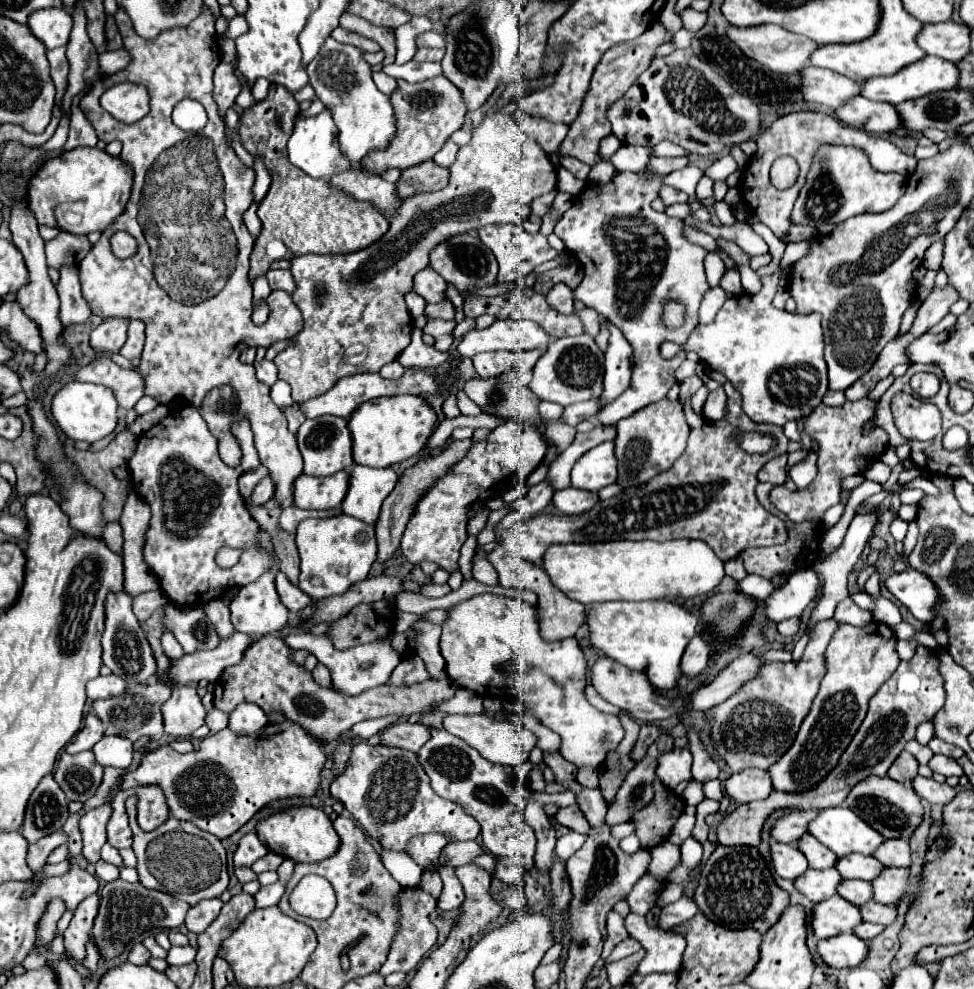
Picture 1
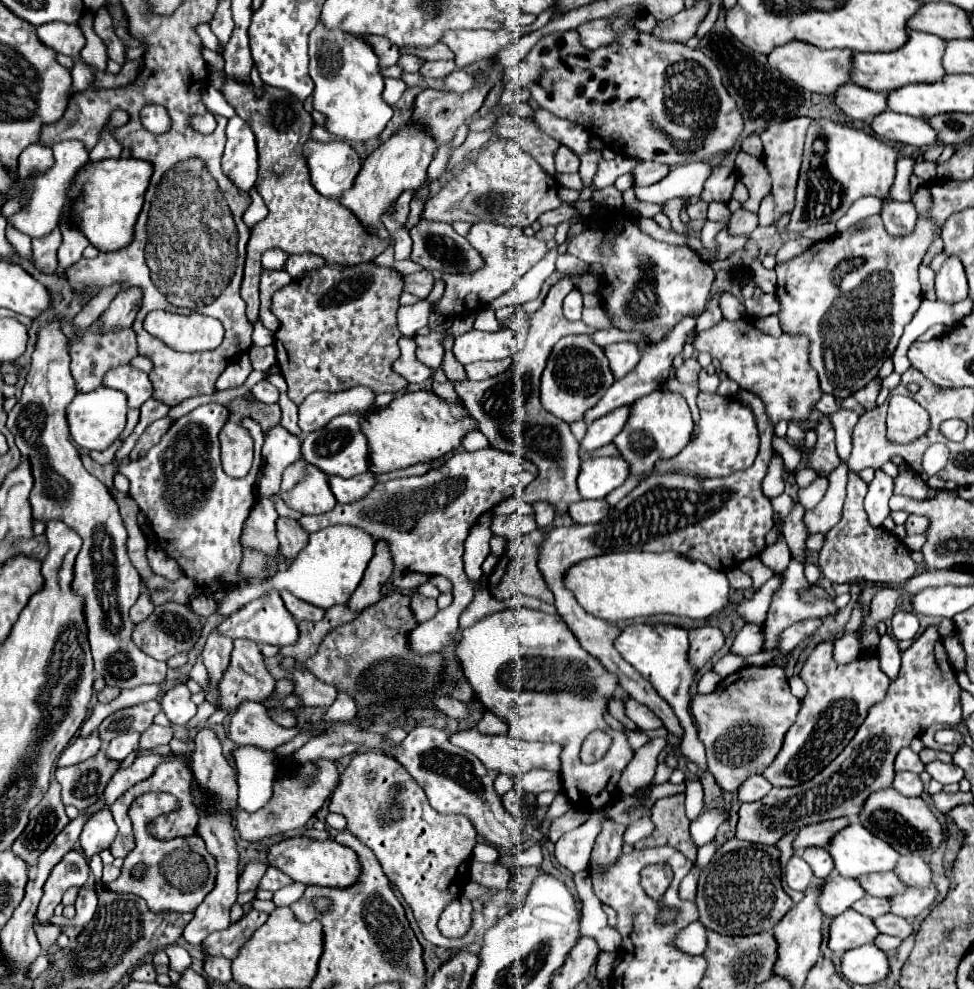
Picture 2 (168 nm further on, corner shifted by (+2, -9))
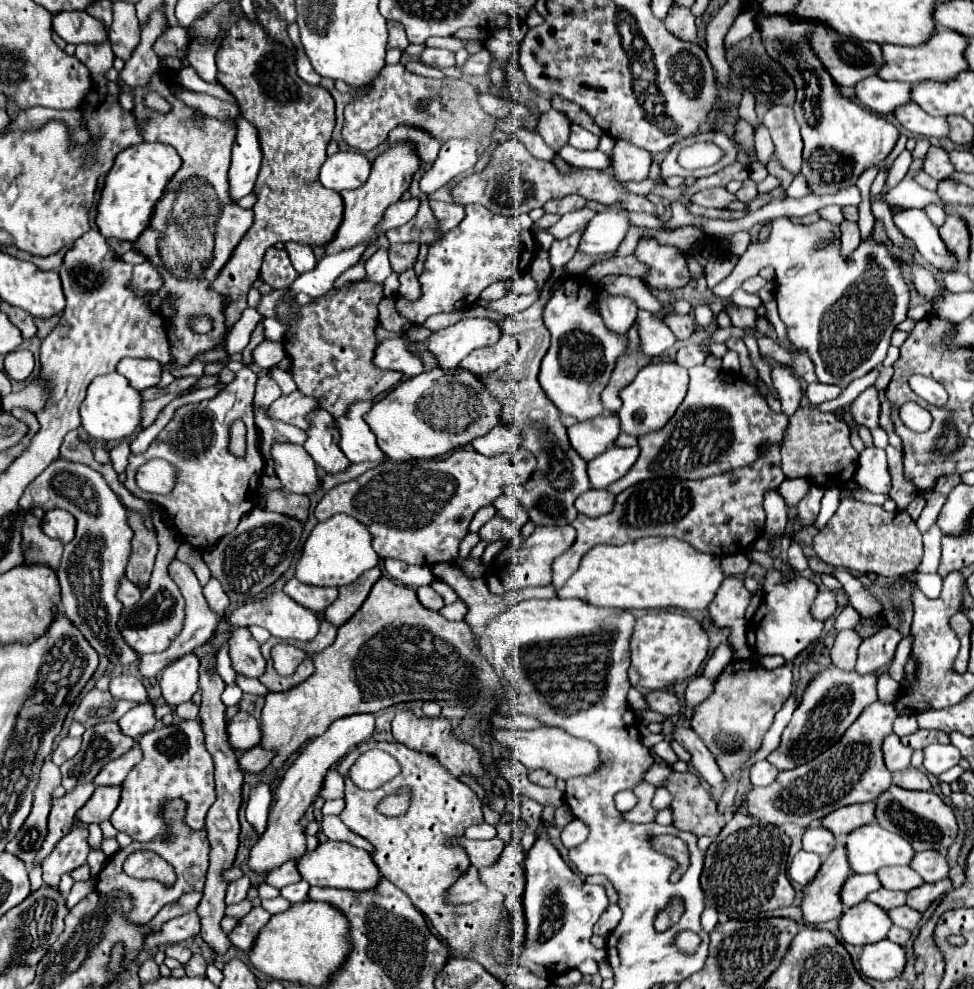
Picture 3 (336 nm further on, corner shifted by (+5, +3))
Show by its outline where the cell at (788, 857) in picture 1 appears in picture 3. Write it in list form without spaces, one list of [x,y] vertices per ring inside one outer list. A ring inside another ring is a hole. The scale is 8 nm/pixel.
[[[800,850],[790,864],[790,870],[788,870],[790,878],[796,880],[800,886],[806,886],[816,876],[820,864],[822,864],[822,858],[818,854]]]

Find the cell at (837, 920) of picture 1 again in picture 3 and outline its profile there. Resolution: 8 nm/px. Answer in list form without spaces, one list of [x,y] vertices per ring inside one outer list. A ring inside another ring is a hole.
[[[868,900],[848,908],[838,920],[838,930],[842,934],[842,940],[854,946],[864,946],[870,942],[884,940],[890,926],[892,922],[888,914],[880,906]]]

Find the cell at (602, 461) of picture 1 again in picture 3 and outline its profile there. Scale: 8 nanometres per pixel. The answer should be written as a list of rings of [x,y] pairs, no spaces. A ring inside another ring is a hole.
[[[610,446],[598,458],[592,458],[588,462],[590,484],[594,488],[606,488],[608,484],[616,482],[618,478],[622,478],[632,468],[638,454],[640,454],[638,446],[634,446],[634,448]]]

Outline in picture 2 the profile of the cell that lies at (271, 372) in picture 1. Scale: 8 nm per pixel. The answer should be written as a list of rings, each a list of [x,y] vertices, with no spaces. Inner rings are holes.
[[[265,380],[257,382],[257,384],[253,386],[251,394],[253,394],[259,402],[263,402],[263,404],[277,404],[277,402],[279,402],[279,390],[277,390],[275,386],[271,386],[269,382],[265,382]]]

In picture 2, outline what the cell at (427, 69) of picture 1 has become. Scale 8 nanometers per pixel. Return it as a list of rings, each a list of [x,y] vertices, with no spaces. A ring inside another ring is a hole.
[[[455,70],[453,74],[449,74],[445,78],[445,84],[449,90],[455,90],[455,92],[465,92],[469,88],[475,86],[475,78],[463,70]]]

